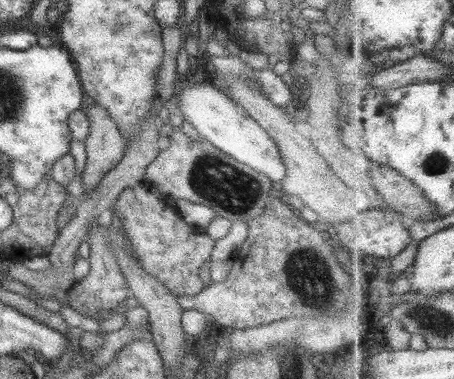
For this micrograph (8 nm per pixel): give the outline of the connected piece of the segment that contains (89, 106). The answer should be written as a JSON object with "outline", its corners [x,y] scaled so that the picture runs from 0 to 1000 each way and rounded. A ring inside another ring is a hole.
{"outline":[[[189,261],[181,290],[192,303],[198,346],[185,375],[189,425],[176,459],[183,509],[218,485],[273,409],[278,393],[271,359],[258,330],[238,309],[231,288]]]}

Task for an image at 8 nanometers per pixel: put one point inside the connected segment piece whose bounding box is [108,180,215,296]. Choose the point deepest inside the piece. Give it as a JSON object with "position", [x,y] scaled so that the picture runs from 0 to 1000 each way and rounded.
{"position":[337,617]}

